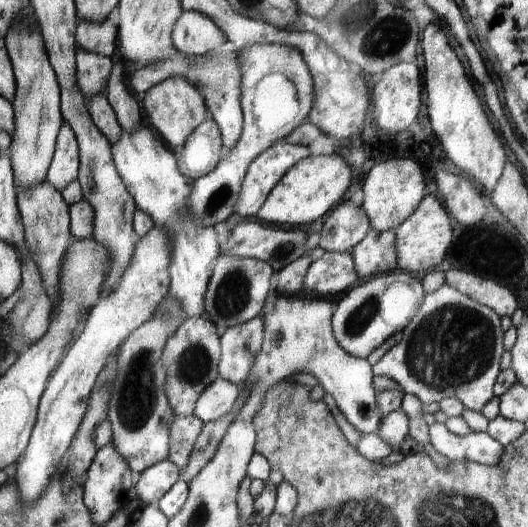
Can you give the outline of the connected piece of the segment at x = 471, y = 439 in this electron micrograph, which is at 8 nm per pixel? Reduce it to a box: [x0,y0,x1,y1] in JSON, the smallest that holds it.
[429,421,504,466]

